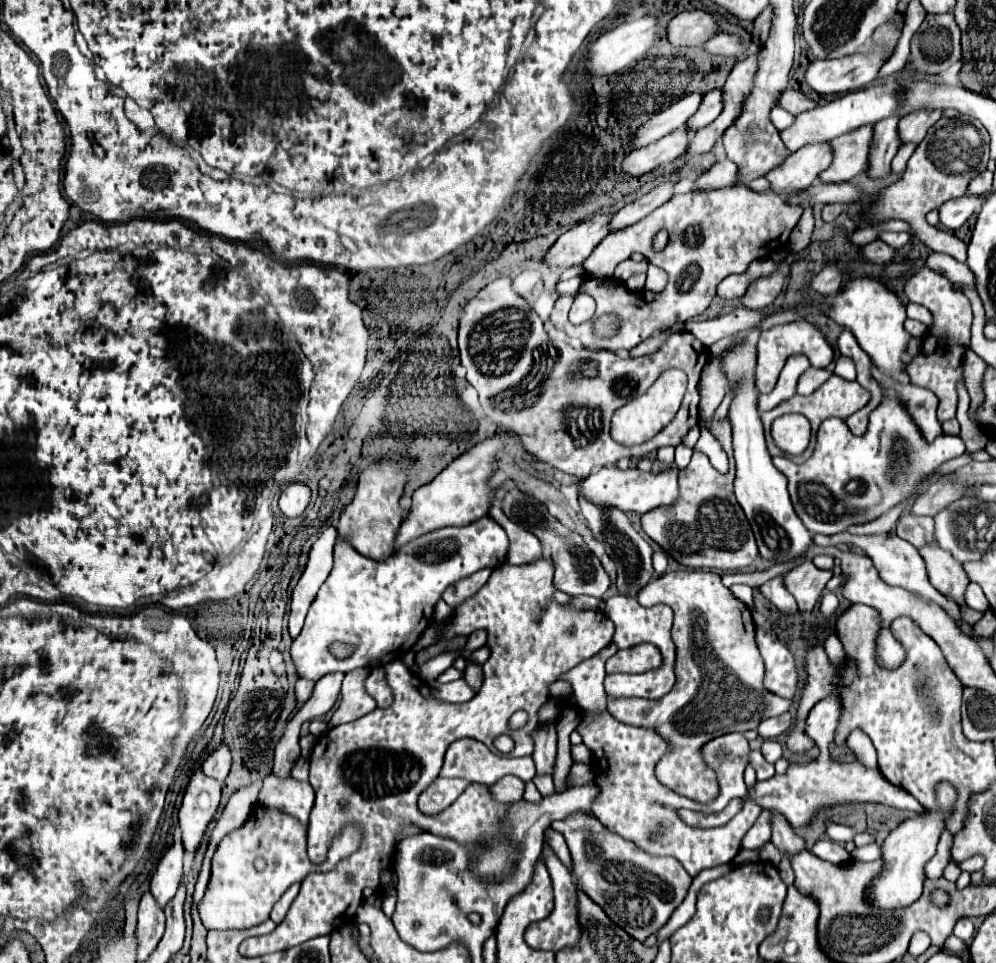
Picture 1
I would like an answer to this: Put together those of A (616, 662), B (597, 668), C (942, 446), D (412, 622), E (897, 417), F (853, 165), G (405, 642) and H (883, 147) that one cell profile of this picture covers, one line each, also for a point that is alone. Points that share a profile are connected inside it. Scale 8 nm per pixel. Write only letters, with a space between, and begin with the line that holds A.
A
B
C E
D G
F
H

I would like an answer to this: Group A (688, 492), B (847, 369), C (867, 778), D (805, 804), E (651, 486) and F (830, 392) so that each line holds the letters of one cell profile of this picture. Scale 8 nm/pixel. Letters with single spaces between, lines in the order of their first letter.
A
B
C D
E
F

